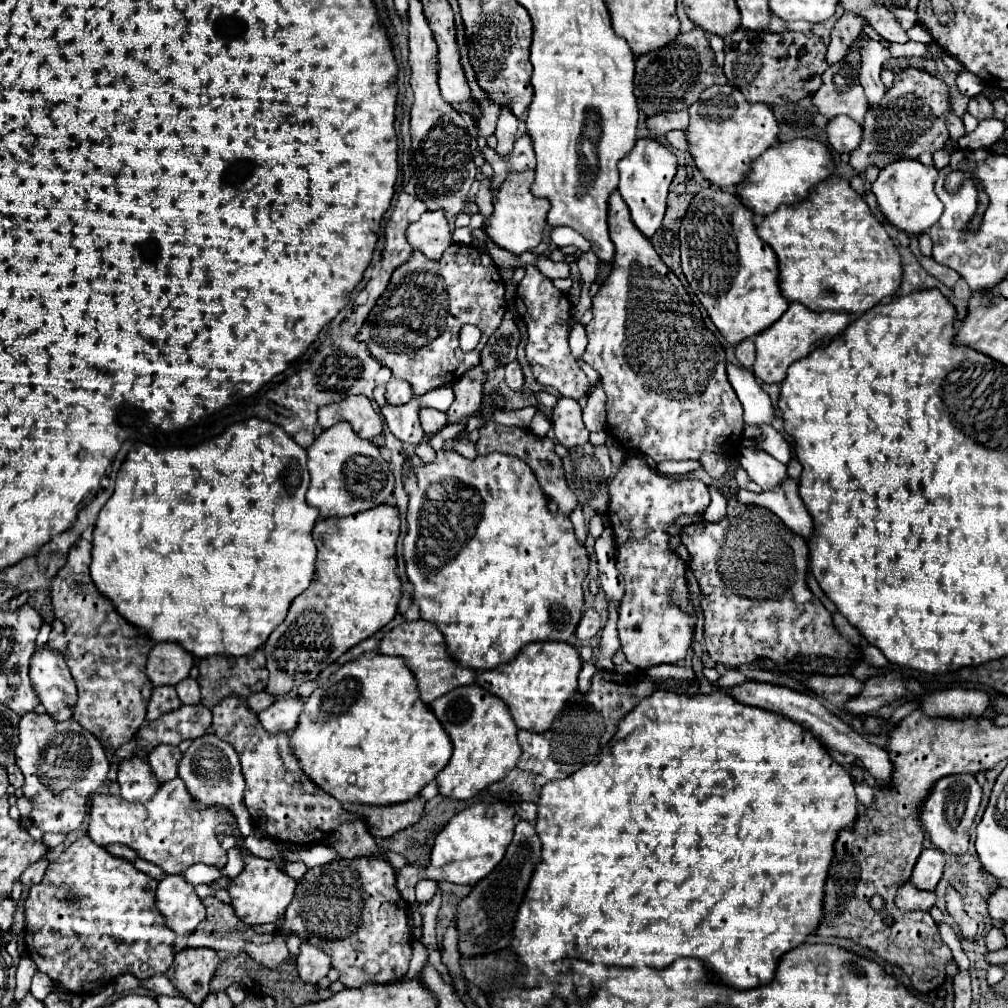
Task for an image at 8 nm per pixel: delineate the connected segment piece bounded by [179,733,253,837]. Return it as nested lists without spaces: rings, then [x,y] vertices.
[[[205,733],[199,739],[193,739],[189,749],[183,753],[183,759],[179,763],[179,777],[185,781],[187,791],[203,805],[225,805],[233,811],[239,823],[239,831],[243,837],[247,837],[253,831],[253,819],[249,817],[249,811],[245,809],[243,791],[245,791],[245,777],[241,777],[241,763],[237,757],[237,751],[227,741],[221,741],[213,733]]]

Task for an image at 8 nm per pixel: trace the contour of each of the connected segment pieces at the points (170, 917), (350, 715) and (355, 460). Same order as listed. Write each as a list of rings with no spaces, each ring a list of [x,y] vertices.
[[[167,875],[159,881],[157,909],[165,915],[167,925],[179,935],[195,931],[205,919],[205,907],[195,893],[195,885],[181,875]]]
[[[381,653],[361,655],[359,659],[341,665],[337,669],[337,673],[329,675],[313,691],[313,695],[305,703],[303,715],[299,717],[297,729],[291,735],[291,747],[293,747],[293,753],[297,755],[303,771],[307,773],[307,777],[315,785],[319,785],[321,789],[325,789],[325,793],[333,795],[341,803],[361,803],[361,805],[391,805],[391,803],[401,803],[401,801],[409,801],[409,799],[417,797],[419,791],[449,763],[449,757],[453,753],[451,751],[453,747],[451,747],[449,735],[445,733],[443,725],[437,721],[437,717],[435,717],[435,713],[431,711],[429,705],[421,705],[421,697],[417,697],[417,683],[413,681],[413,673],[409,673],[409,669],[405,669],[405,661],[401,661],[401,657],[385,657]]]
[[[341,421],[315,439],[307,449],[309,474],[311,477],[306,500],[311,507],[317,507],[321,517],[347,517],[367,509],[373,509],[393,493],[393,473],[389,463],[383,459],[379,447],[373,441],[357,437],[347,421]]]

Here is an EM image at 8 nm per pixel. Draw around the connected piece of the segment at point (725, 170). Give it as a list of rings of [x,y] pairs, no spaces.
[[[713,85],[705,89],[699,101],[689,107],[689,115],[689,153],[703,177],[717,187],[735,187],[741,183],[749,175],[751,163],[777,143],[779,123],[771,107],[765,103],[749,103],[733,85]]]

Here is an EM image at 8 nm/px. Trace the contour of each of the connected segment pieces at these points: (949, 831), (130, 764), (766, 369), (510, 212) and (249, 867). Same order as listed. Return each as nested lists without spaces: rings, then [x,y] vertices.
[[[947,775],[943,779],[939,779],[933,789],[929,791],[929,795],[925,797],[925,801],[921,803],[919,809],[919,819],[925,827],[925,831],[931,837],[931,843],[935,847],[939,847],[945,855],[965,855],[967,847],[969,847],[969,831],[971,825],[975,821],[979,803],[983,797],[983,789],[981,785],[975,781],[973,775]]]
[[[131,755],[119,763],[117,781],[121,785],[121,797],[137,803],[151,801],[157,795],[157,789],[161,789],[161,783],[149,769],[149,761],[141,755]]]
[[[789,303],[789,309],[783,313],[783,317],[755,337],[757,345],[757,359],[753,365],[755,377],[765,383],[781,383],[787,375],[787,367],[793,361],[809,355],[815,347],[823,343],[821,341],[823,337],[835,337],[837,333],[841,333],[849,325],[849,321],[851,321],[849,313],[833,311],[813,313],[811,309],[805,309],[805,305],[801,303]]]
[[[525,171],[525,173],[509,173],[509,177],[503,181],[503,187],[497,195],[495,211],[489,217],[489,221],[485,223],[485,231],[489,233],[489,237],[503,249],[511,251],[511,253],[525,253],[535,249],[541,239],[543,239],[543,231],[547,225],[547,211],[549,211],[549,201],[539,199],[531,193],[531,183],[533,183],[535,171]]]
[[[249,857],[243,873],[233,879],[233,883],[229,885],[227,891],[231,895],[231,905],[235,907],[237,917],[249,925],[255,925],[255,923],[279,921],[285,915],[285,909],[293,899],[295,885],[297,885],[297,881],[293,877],[289,877],[281,867],[277,867],[277,863],[273,863],[269,859]]]

